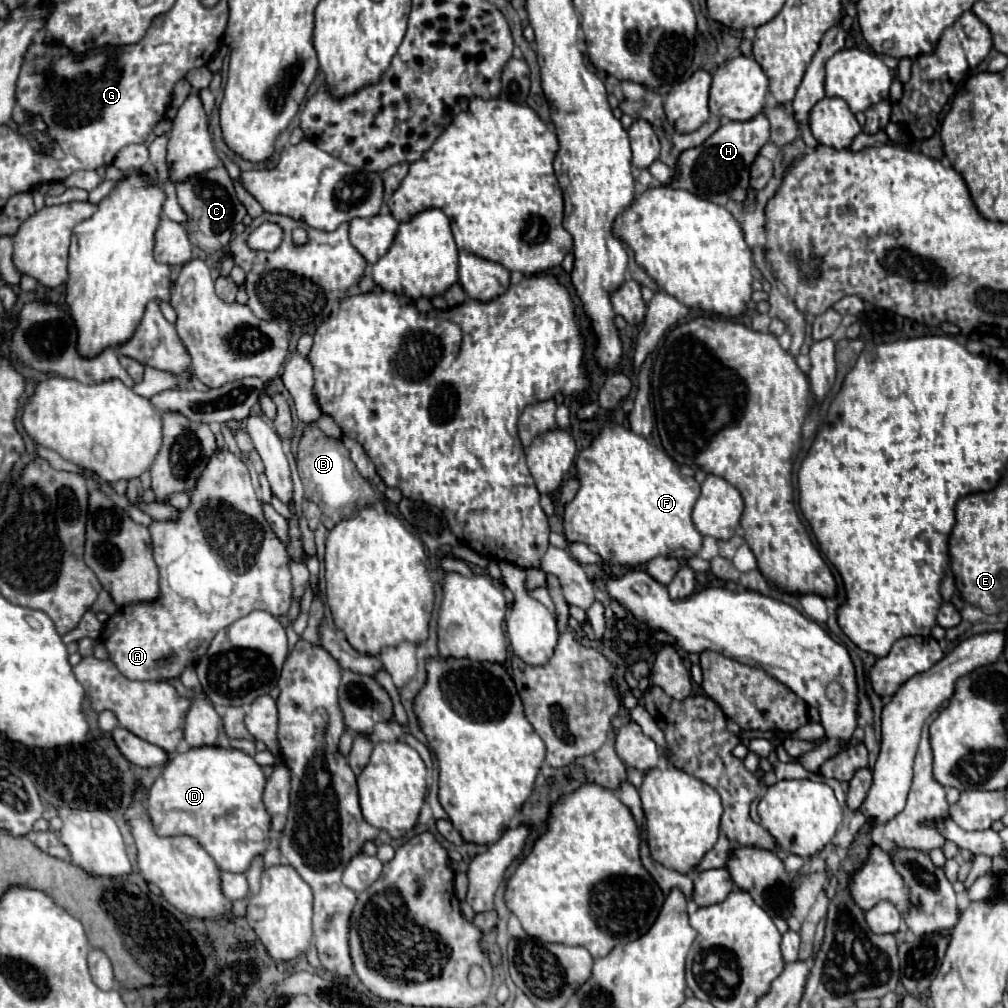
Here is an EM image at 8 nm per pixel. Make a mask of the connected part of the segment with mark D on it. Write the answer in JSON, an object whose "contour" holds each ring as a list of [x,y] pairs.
{"contour":[[[198,746],[184,754],[174,756],[154,780],[148,794],[148,814],[152,818],[154,830],[160,836],[194,836],[200,846],[214,858],[224,872],[246,872],[256,856],[262,856],[270,844],[270,814],[264,810],[262,792],[266,786],[266,776],[262,766],[244,750],[222,748],[222,746]]]}

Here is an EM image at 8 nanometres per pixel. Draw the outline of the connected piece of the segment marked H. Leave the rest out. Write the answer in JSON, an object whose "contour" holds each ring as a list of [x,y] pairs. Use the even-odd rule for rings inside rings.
{"contour":[[[756,114],[748,122],[730,120],[722,124],[702,146],[684,150],[684,154],[680,154],[680,160],[678,160],[680,178],[672,180],[670,186],[684,188],[720,206],[724,206],[730,200],[734,202],[744,200],[746,190],[748,190],[750,166],[754,158],[758,156],[760,148],[768,142],[768,136],[770,136],[770,124],[764,114]]]}

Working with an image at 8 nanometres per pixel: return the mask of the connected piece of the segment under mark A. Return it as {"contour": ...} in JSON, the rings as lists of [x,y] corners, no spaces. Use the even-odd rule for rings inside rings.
{"contour":[[[216,450],[216,454],[212,454],[208,466],[204,468],[204,474],[200,474],[200,482],[196,482],[196,486],[192,490],[188,490],[188,496],[190,496],[190,506],[180,510],[176,518],[172,520],[152,520],[152,524],[148,526],[150,530],[150,536],[152,536],[152,550],[154,550],[154,562],[160,570],[160,594],[156,600],[152,602],[136,602],[136,604],[128,604],[122,608],[122,612],[116,612],[108,618],[108,622],[104,624],[104,630],[102,630],[102,636],[100,640],[104,642],[106,650],[108,650],[108,656],[110,660],[116,664],[116,668],[130,680],[172,680],[172,678],[178,678],[182,674],[182,670],[188,666],[188,664],[196,664],[208,650],[210,646],[210,640],[214,638],[214,634],[226,626],[230,626],[232,622],[244,618],[246,614],[254,612],[254,610],[264,610],[264,612],[270,612],[274,616],[280,616],[280,614],[286,614],[288,608],[290,608],[290,602],[292,602],[292,574],[290,574],[290,566],[288,566],[288,552],[286,548],[280,544],[280,540],[276,538],[276,534],[272,532],[272,528],[268,526],[266,518],[264,518],[264,512],[262,512],[262,504],[250,484],[250,474],[248,474],[248,468],[246,468],[246,462],[232,454],[230,450]]]}

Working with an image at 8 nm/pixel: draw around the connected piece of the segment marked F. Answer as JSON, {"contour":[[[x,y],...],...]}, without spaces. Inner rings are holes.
{"contour":[[[606,424],[576,458],[580,488],[564,510],[568,542],[582,542],[604,562],[628,568],[644,566],[656,556],[692,558],[702,548],[702,536],[692,524],[692,506],[700,484],[680,474],[678,464],[642,436],[620,424]]]}

